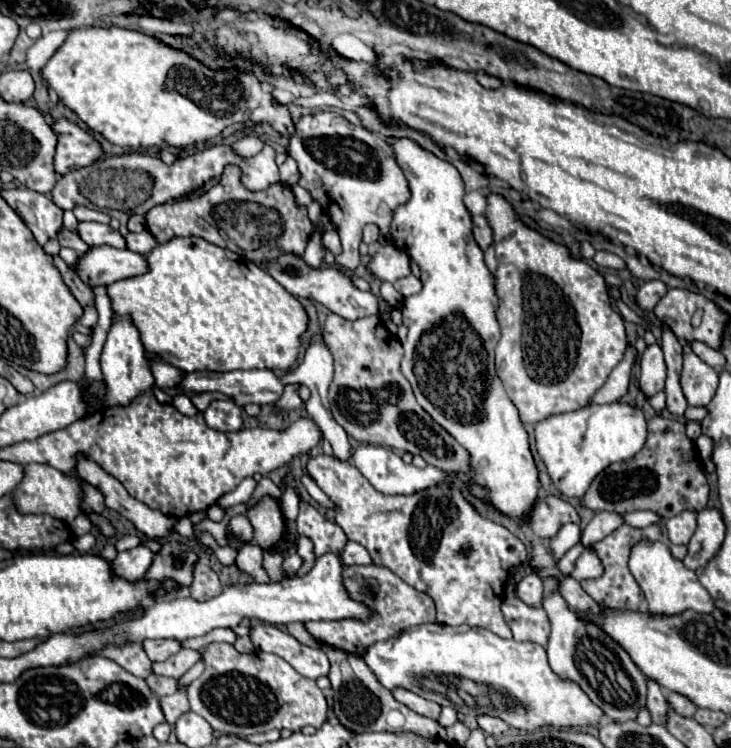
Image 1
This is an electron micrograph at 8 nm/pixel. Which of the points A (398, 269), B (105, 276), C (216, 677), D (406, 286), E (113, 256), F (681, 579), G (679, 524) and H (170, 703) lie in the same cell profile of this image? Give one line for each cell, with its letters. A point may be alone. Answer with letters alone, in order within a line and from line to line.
A
B E
C
D
F
G
H

